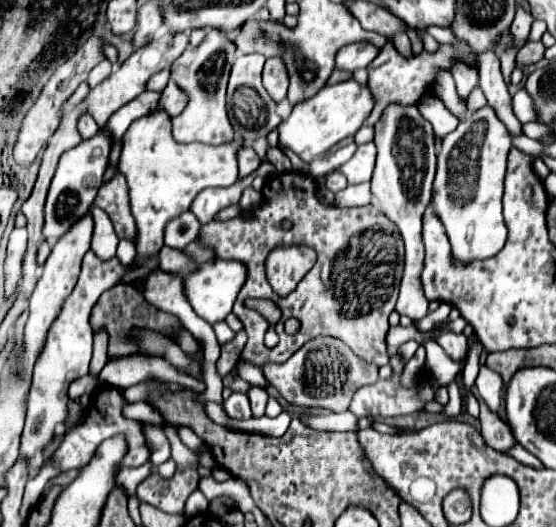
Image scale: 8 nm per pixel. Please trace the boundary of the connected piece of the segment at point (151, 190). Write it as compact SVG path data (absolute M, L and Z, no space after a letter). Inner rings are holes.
M154 111L136 119L124 139L118 169L124 173L130 189L130 207L136 219L136 261L134 269L124 275L124 281L144 279L152 269L158 267L154 255L164 245L164 227L186 213L194 197L206 187L228 187L238 179L236 149L242 139L212 147L212 145L180 145L172 139L172 119L166 111Z

